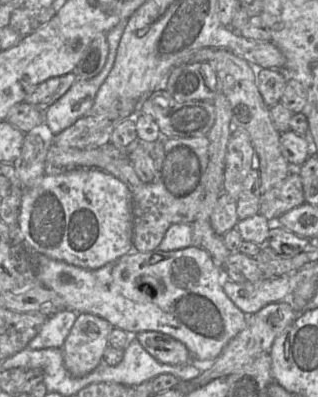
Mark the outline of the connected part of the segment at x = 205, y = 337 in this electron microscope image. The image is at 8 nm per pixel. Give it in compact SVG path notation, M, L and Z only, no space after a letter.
M199 246L174 251L133 250L95 270L77 267L36 253L32 253L32 263L38 281L61 297L64 308L78 314L99 316L127 333L158 331L169 335L182 342L190 351L193 361L199 364L214 361L247 325L248 315L242 312L223 290L221 267Z

